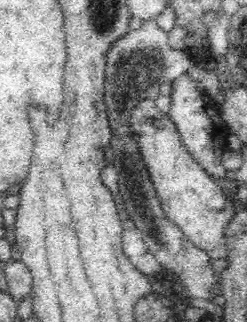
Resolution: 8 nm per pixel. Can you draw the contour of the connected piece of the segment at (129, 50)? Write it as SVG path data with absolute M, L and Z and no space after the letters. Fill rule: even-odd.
M155 20L143 22L139 29L127 31L123 37L108 48L105 54L105 83L103 83L103 101L111 127L110 162L118 173L118 190L124 199L124 206L130 213L136 228L141 233L148 251L155 260L173 275L178 275L195 299L211 299L217 291L217 275L209 267L209 257L193 245L187 236L165 215L156 189L152 184L148 169L140 155L138 140L130 129L133 111L145 99L155 100L159 88L164 83L171 83L187 72L195 60L186 51L174 50L169 46L168 33L157 26Z

